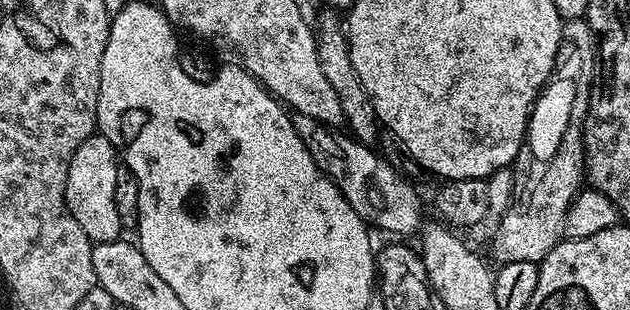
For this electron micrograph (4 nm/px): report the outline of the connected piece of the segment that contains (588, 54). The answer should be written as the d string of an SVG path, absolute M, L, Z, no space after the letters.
M584 19L564 21L559 34L556 71L560 79L570 80L575 86L575 102L571 102L571 122L567 122L567 134L563 134L563 142L555 152L555 158L544 165L545 173L538 178L537 185L525 204L525 212L512 206L496 221L497 237L493 240L493 256L498 265L507 262L537 264L562 239L561 227L565 215L573 204L573 199L582 191L585 180L585 115L589 113L589 91L593 85L596 58L597 46L591 39Z

